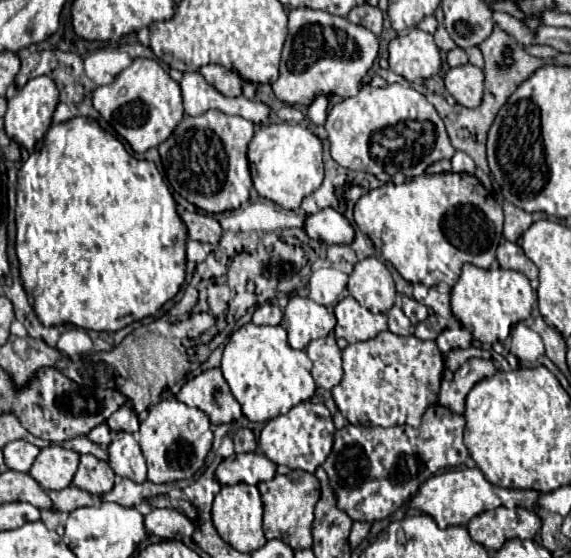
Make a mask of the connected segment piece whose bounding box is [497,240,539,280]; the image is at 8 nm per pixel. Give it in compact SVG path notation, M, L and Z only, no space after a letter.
M503 240L497 248L497 262L501 268L515 270L515 272L525 274L529 280L537 280L537 274L539 274L537 266L525 256L525 252L521 250L519 244Z

